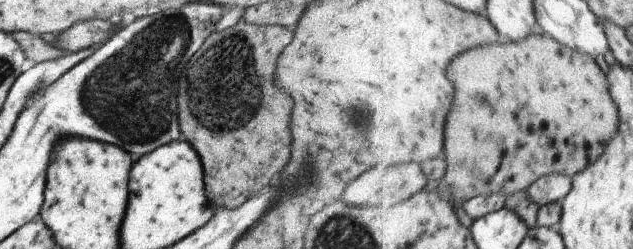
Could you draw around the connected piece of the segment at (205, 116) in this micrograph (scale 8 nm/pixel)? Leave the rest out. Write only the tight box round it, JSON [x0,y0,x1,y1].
[177,21,295,209]

